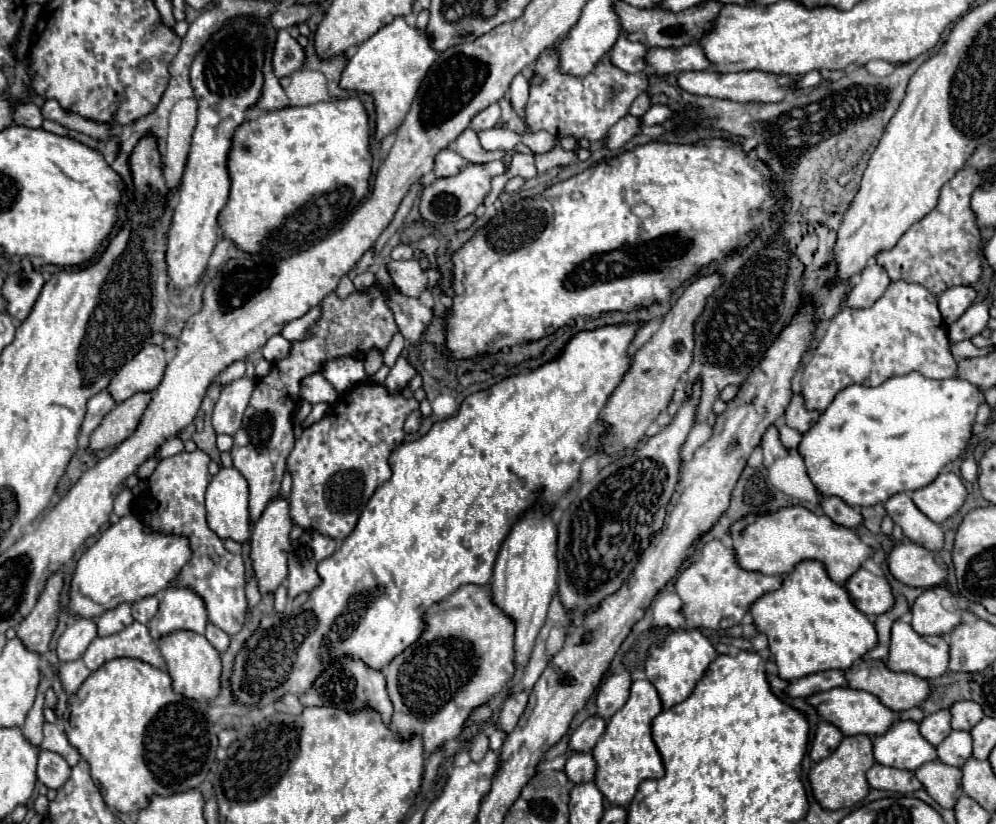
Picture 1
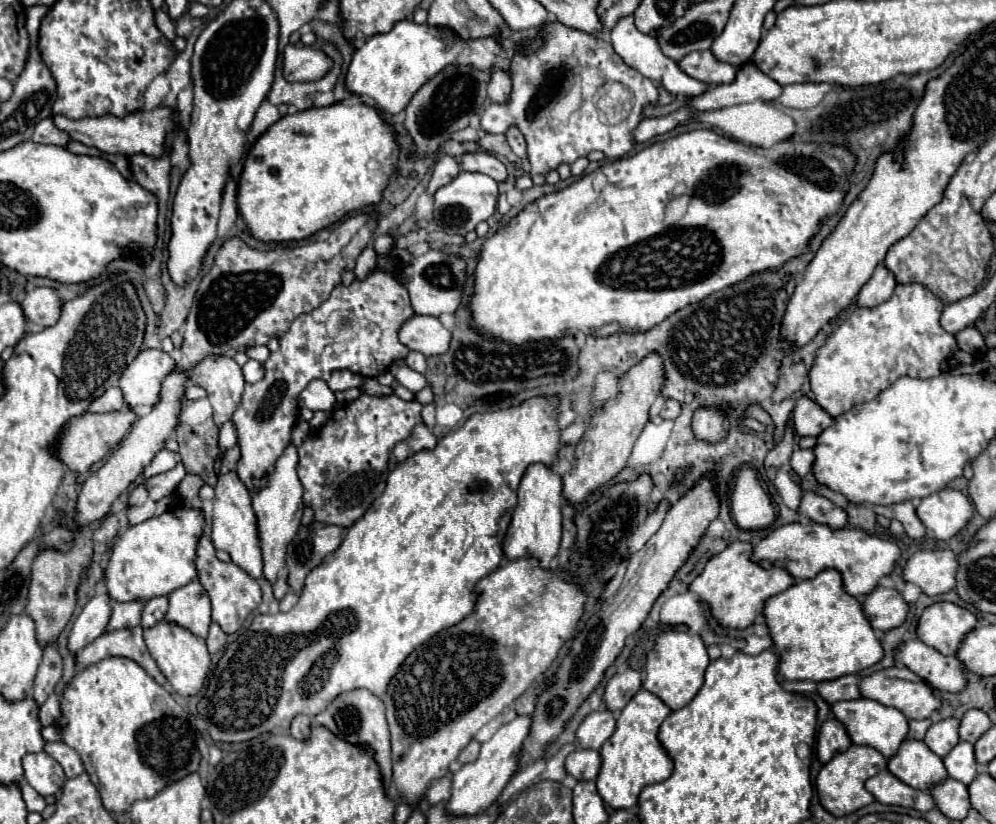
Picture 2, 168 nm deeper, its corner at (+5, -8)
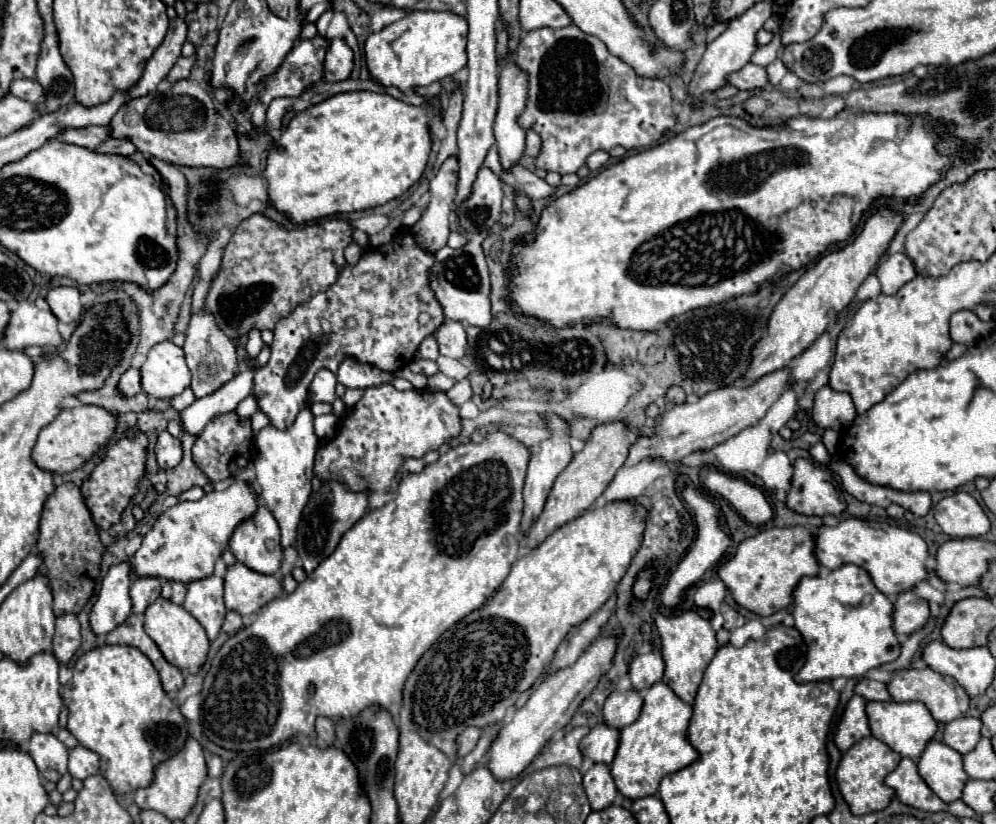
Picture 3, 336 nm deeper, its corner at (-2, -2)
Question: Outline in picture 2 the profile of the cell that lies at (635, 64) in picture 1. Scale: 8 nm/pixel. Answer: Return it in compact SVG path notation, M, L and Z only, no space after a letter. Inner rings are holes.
M623 16L623 18L619 18L617 24L613 26L609 38L611 38L611 44L613 44L615 52L625 60L627 66L635 68L637 72L641 72L643 76L647 76L647 78L651 78L651 80L661 82L671 94L701 96L701 94L707 90L707 86L705 86L703 82L699 82L699 80L687 76L687 74L677 66L677 60L673 60L673 58L669 58L669 56L665 56L665 54L661 52L657 38L647 36L647 34L641 34L641 32L635 28L635 24L633 24L633 16Z

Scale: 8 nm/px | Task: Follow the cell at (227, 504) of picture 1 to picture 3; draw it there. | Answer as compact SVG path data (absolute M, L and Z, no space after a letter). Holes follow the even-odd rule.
M258 500L258 508L252 518L246 518L244 522L240 522L232 536L230 536L230 550L236 556L238 562L246 564L248 568L260 572L260 574L276 574L280 570L280 562L282 562L282 546L280 546L280 528L278 522L274 520L274 516L270 514L270 510L266 506L260 504Z

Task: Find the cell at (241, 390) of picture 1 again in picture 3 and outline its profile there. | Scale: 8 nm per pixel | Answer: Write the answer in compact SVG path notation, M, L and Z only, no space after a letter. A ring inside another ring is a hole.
M206 312L192 316L190 326L186 330L186 342L182 348L186 354L186 364L192 372L190 386L192 386L194 394L212 394L214 390L218 390L220 386L224 386L226 382L236 378L242 370L242 362L238 360L234 342L228 340L228 336L224 336L224 332L220 332L220 328L216 328L216 322Z

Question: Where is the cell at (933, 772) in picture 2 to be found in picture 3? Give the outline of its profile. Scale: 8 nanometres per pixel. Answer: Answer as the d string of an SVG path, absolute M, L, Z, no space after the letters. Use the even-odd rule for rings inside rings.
M936 740L928 742L918 758L918 772L944 802L958 800L968 780L962 768L962 754Z

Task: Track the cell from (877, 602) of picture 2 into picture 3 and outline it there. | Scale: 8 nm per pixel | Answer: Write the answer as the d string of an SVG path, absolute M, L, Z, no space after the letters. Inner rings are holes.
M914 590L900 592L894 600L894 612L892 612L892 624L894 632L908 636L924 626L926 618L930 616L928 602L916 596Z

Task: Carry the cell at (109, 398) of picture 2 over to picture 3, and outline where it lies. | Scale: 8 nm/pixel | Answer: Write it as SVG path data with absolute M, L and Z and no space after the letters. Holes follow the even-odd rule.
M128 368L120 382L118 382L118 392L122 394L122 398L132 398L140 392L140 370L138 368Z

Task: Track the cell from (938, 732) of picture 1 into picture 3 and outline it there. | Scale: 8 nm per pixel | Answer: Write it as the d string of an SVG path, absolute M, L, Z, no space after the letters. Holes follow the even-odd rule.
M960 716L946 724L944 728L944 744L954 748L960 754L970 752L980 740L980 720L970 716Z

